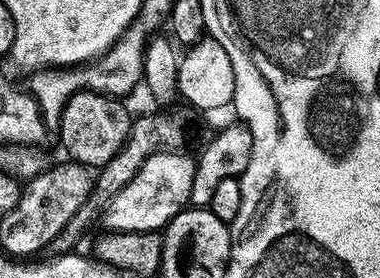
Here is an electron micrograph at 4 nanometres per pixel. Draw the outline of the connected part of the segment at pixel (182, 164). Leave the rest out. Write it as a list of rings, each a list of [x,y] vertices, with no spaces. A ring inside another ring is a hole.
[[[159,150],[156,155],[147,158],[136,178],[132,178],[132,182],[128,182],[128,186],[124,186],[124,190],[120,190],[120,194],[116,194],[103,210],[100,217],[103,229],[112,232],[156,232],[165,229],[171,218],[190,204],[195,161],[182,155],[186,154],[178,150]]]

